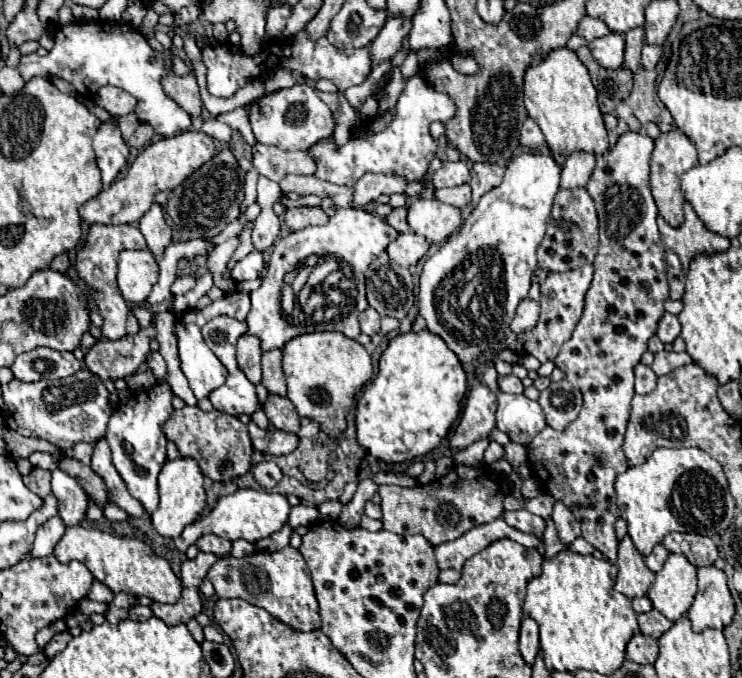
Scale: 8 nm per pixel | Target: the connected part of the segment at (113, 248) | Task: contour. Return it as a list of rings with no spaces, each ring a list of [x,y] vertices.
[[[95,224],[91,226],[91,232],[87,236],[87,244],[83,246],[83,250],[77,254],[77,272],[79,276],[95,288],[97,292],[97,306],[99,306],[99,314],[103,316],[103,336],[109,340],[119,340],[121,336],[125,336],[125,320],[129,314],[129,308],[117,288],[117,252],[121,252],[123,248],[147,248],[143,234],[139,232],[137,226],[133,224],[123,224],[123,226],[105,226],[105,224]]]

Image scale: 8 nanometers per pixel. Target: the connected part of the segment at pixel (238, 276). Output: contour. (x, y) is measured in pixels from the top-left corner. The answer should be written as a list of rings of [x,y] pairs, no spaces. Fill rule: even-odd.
[[[249,254],[249,256],[245,256],[243,260],[239,260],[233,266],[231,276],[237,282],[241,282],[241,280],[255,280],[255,278],[259,278],[261,270],[263,270],[263,258],[261,258],[261,254]]]

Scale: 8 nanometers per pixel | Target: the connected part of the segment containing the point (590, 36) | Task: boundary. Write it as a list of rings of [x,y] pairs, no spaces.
[[[585,16],[585,18],[579,22],[575,34],[577,34],[577,36],[583,36],[587,42],[593,42],[595,38],[607,36],[607,34],[609,34],[609,28],[607,28],[601,20],[595,20],[595,18]]]

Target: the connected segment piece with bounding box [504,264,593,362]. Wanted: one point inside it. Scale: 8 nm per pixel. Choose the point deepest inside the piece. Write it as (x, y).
(562, 294)

